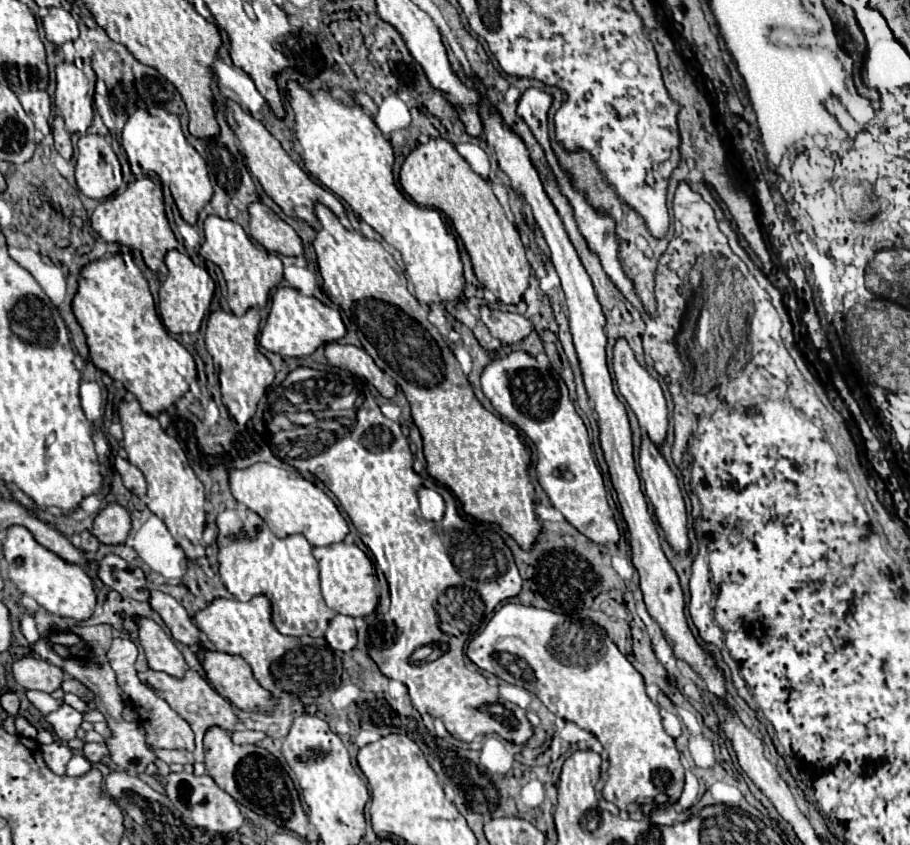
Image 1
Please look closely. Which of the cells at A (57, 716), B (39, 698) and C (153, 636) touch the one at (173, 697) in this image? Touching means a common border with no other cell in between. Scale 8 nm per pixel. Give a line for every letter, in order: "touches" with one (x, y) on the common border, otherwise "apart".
A: apart
B: apart
C: touches (169, 674)

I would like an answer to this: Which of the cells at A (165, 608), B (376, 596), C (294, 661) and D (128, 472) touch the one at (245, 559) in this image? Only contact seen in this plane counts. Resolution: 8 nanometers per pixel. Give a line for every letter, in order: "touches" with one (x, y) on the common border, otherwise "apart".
A: apart
B: touches (320, 586)
C: touches (273, 621)
D: apart

